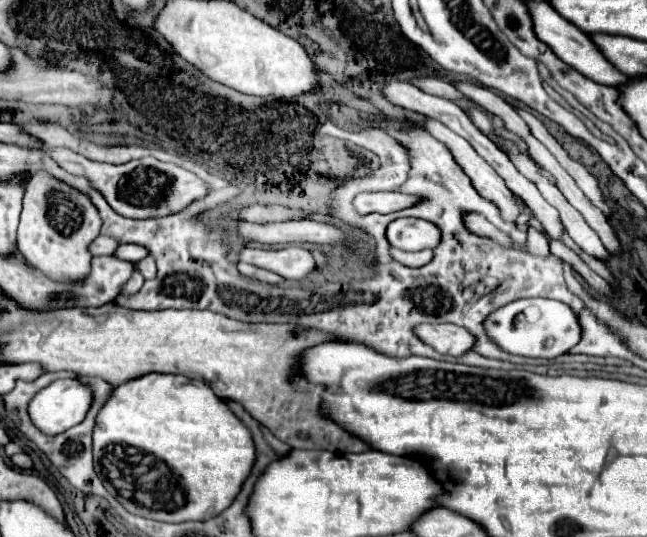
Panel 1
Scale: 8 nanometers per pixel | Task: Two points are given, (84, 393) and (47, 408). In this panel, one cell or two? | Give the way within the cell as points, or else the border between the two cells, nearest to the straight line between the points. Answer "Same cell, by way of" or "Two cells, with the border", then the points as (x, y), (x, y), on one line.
Same cell, by way of (56, 409)

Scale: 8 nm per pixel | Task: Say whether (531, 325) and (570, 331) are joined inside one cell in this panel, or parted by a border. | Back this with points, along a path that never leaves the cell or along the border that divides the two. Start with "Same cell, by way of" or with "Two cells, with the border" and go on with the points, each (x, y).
Same cell, by way of (549, 332), (564, 338)

